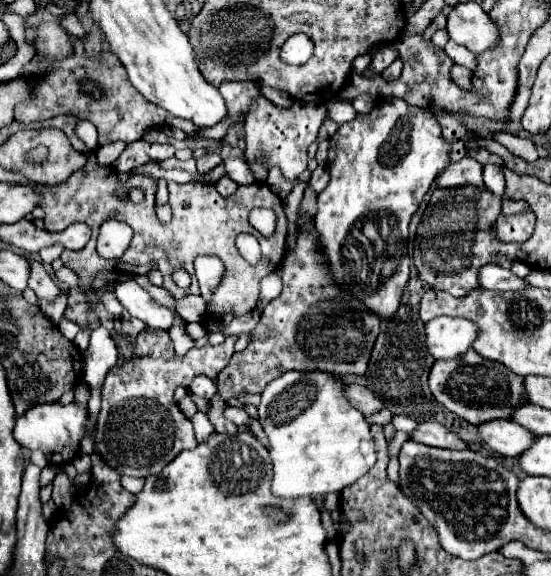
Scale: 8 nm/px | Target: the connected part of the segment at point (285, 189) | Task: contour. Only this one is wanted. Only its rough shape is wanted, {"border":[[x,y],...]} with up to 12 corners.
{"border":[[270,170],[266,184],[284,200],[294,184],[282,178],[280,170]]}

